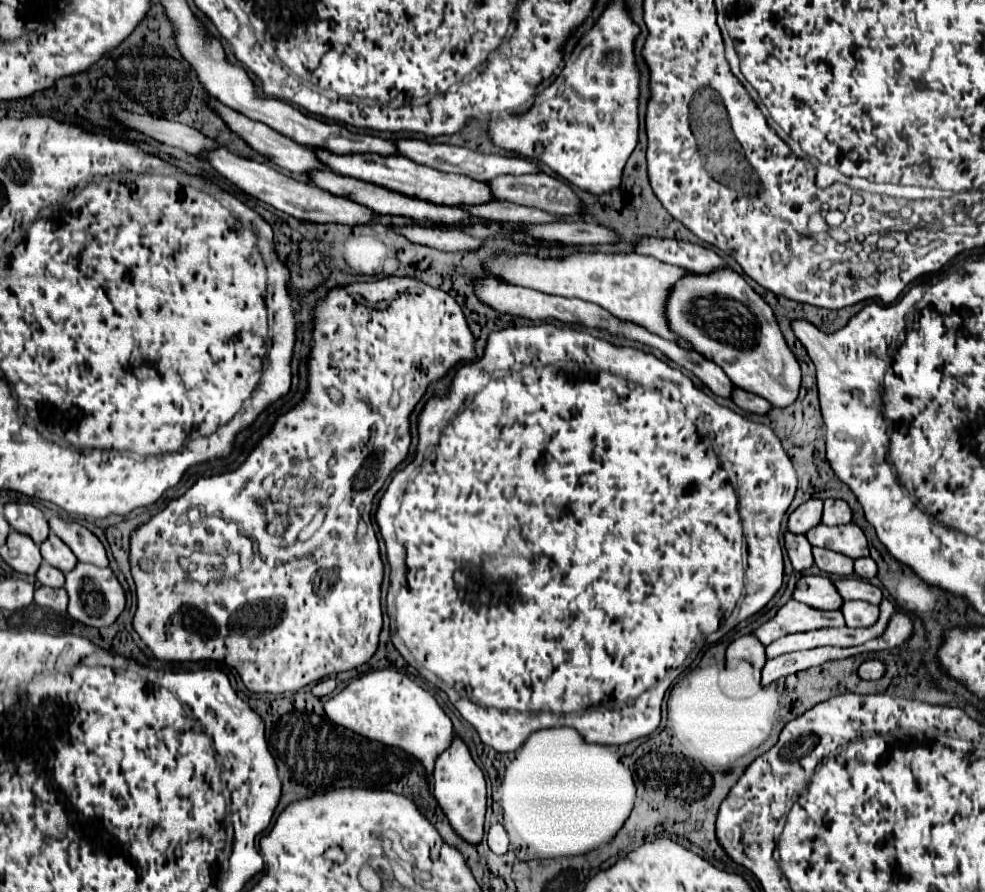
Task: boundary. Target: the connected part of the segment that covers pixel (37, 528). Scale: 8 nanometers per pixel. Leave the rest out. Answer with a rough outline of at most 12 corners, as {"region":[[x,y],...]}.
{"region":[[8,503],[4,515],[14,531],[40,545],[50,533],[42,511]]}

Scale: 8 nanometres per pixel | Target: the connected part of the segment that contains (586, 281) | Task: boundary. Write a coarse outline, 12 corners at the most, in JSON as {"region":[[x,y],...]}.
{"region":[[646,255],[486,261],[506,283],[578,297],[678,343],[666,303],[692,271]]}

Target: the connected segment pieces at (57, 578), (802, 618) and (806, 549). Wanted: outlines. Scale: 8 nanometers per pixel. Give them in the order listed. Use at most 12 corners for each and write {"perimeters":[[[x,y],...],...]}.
{"perimeters":[[[42,563],[36,579],[46,587],[62,587],[64,573]],[[790,599],[754,635],[770,645],[790,635],[844,627],[840,611]],[[784,535],[796,571],[812,567],[812,545],[806,535]]]}

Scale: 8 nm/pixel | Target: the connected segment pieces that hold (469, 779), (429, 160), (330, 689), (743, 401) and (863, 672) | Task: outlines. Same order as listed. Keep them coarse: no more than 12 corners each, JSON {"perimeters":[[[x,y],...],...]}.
{"perimeters":[[[454,737],[436,761],[434,797],[452,829],[480,845],[486,781]],[[400,139],[400,155],[444,173],[490,181],[540,173],[520,155]],[[328,677],[312,687],[312,695],[328,697],[336,689],[336,681]],[[742,389],[732,399],[740,409],[766,415],[772,409],[766,399]],[[878,659],[864,661],[858,675],[866,681],[880,679],[886,665]]]}

